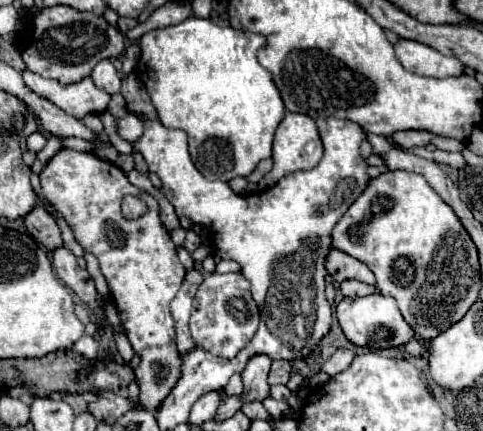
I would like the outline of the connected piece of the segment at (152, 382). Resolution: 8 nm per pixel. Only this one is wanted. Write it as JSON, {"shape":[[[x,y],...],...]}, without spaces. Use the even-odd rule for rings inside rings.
{"shape":[[[61,148],[45,164],[39,178],[43,196],[65,216],[85,252],[91,252],[99,260],[125,334],[141,358],[135,368],[139,408],[155,412],[181,376],[181,354],[175,346],[175,324],[169,304],[185,278],[177,248],[159,218],[159,204],[151,194],[133,186],[121,168],[91,152]],[[127,194],[139,196],[149,206],[145,216],[137,220],[123,218],[121,200]]]}

